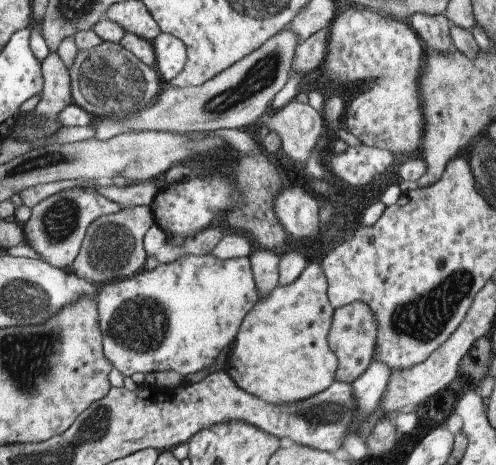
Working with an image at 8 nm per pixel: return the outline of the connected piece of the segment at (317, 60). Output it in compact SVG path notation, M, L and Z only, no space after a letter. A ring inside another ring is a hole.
M328 28L316 32L310 36L308 40L299 43L296 46L294 57L292 58L292 71L291 74L302 72L307 74L320 68L326 58L326 46L329 38Z

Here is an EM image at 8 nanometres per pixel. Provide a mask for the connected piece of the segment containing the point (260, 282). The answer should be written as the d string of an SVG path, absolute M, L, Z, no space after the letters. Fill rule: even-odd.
M268 249L256 250L249 255L251 268L253 272L254 282L258 288L258 301L262 302L266 296L270 296L270 292L279 285L279 262L280 256L274 254Z

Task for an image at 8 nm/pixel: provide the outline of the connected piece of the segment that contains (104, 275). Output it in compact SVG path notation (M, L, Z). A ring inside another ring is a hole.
M150 206L126 207L120 212L105 215L90 224L80 253L71 271L96 286L119 279L131 278L147 261L143 246L146 232L155 224Z

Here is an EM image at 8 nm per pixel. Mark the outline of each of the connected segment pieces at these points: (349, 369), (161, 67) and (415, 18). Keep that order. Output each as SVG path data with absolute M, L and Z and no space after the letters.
M356 302L333 312L333 320L327 337L330 350L336 354L338 368L336 368L336 381L344 384L353 384L369 368L370 360L376 347L377 328L372 310L366 304Z
M161 33L152 44L154 44L154 52L157 53L156 71L163 83L167 84L184 70L188 60L188 48L184 46L182 40L169 33Z
M416 12L408 21L410 27L426 42L430 50L446 54L454 49L451 40L450 23L444 14L428 16Z

